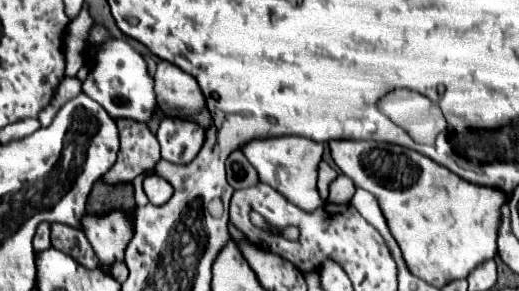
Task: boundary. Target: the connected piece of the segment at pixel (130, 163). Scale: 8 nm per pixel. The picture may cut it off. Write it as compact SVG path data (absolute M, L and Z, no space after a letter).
M119 118L115 120L119 128L121 148L119 158L113 168L103 176L103 182L109 186L127 184L139 176L145 168L155 168L159 156L159 142L147 124Z

